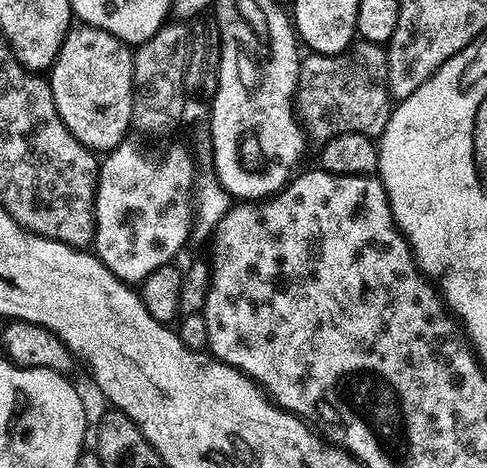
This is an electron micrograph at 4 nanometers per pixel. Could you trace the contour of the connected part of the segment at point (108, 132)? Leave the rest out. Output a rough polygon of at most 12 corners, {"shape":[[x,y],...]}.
{"shape":[[76,25],[50,68],[54,105],[91,151],[129,138],[133,48]]}

